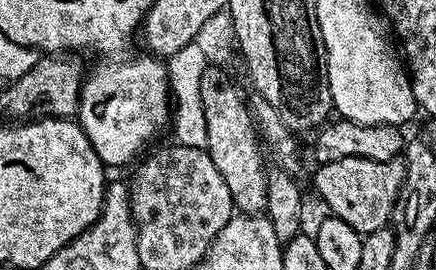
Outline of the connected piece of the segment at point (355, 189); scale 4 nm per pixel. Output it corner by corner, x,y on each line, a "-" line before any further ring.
346,158
322,163
315,174
315,190
319,198
328,206
334,217
345,220
349,228
353,228
360,236
366,236
384,229
390,223
391,214
395,210
395,202
399,198
399,189
403,187
405,165
399,158
378,162
364,158

